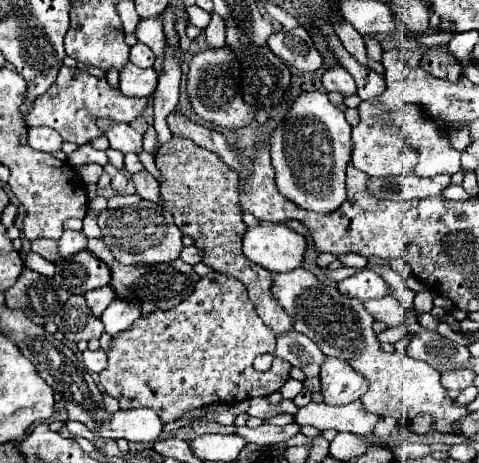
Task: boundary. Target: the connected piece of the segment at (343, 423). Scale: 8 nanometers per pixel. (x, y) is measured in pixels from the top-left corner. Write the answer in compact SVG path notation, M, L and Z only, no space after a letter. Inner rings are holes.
M354 401L354 403L348 403L344 407L332 407L332 405L326 405L326 403L308 403L306 407L302 407L294 419L298 425L312 425L320 431L326 431L326 429L336 429L336 431L350 431L350 433L356 433L356 435L366 435L366 433L372 433L376 423L378 423L378 417L374 413L368 413L364 411L362 407L356 407L356 403L360 401Z

